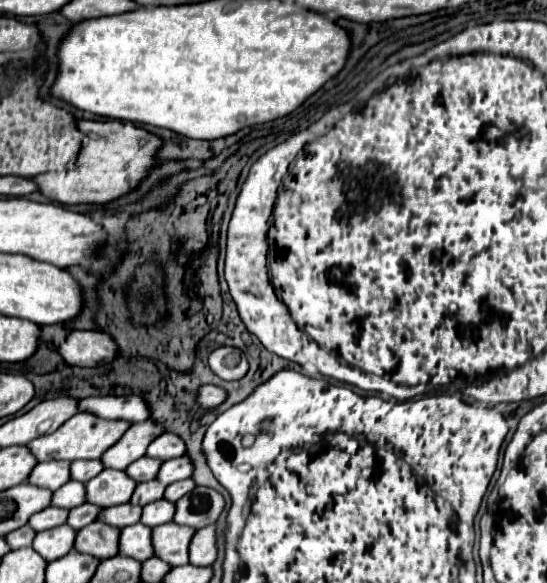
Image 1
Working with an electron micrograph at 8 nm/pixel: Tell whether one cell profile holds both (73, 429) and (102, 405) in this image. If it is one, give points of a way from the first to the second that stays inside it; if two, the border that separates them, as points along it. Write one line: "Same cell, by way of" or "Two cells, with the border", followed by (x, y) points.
Two cells, with the border (81, 411), (86, 411), (95, 414), (97, 417), (105, 418), (108, 420), (122, 419), (133, 423)

